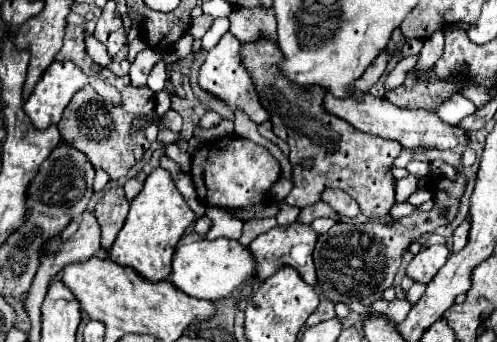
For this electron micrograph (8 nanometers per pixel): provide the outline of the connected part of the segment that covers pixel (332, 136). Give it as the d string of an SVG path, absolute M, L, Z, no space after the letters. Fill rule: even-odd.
M269 39L243 45L241 55L243 63L253 75L255 89L263 107L271 113L273 133L287 141L291 149L289 161L293 165L295 187L285 197L285 201L289 205L307 207L321 201L325 189L337 187L353 195L365 217L381 221L391 219L389 211L395 205L395 179L391 175L391 165L403 149L401 143L357 131L343 119L329 115L327 111L317 111L321 109L321 99L325 93L319 87L297 87L293 81L285 79L279 69L281 49ZM307 159L313 161L313 167L303 165Z

